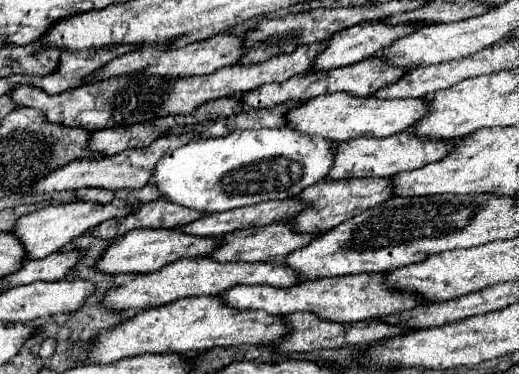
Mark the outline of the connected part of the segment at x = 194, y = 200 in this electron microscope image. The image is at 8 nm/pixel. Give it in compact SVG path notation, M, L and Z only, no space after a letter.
M292 127L234 131L226 137L196 139L164 155L156 165L152 181L164 199L176 205L206 213L230 211L232 207L296 197L302 189L328 177L334 153L336 141L320 135L306 135Z

